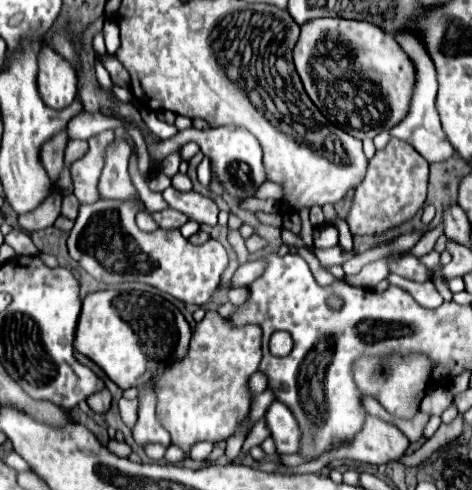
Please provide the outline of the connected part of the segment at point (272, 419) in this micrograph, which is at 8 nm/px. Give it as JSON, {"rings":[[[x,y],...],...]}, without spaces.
{"rings":[[[274,402],[266,412],[266,422],[280,454],[296,454],[302,446],[302,430],[286,404]]]}

